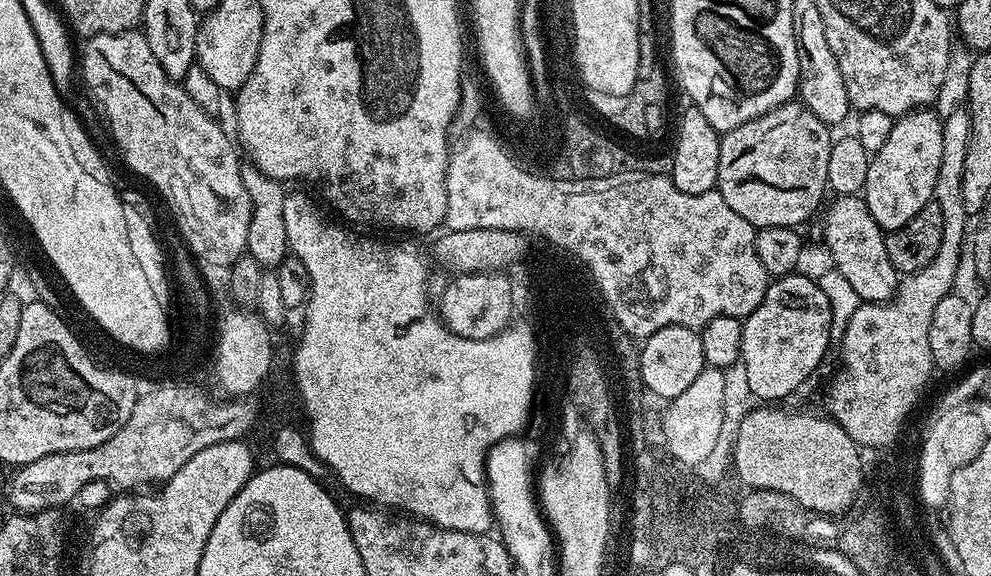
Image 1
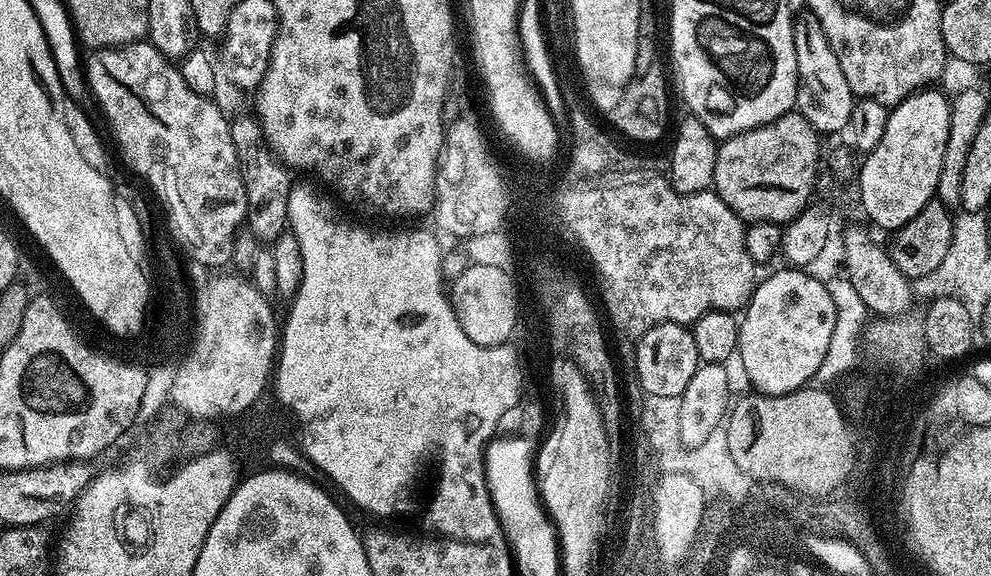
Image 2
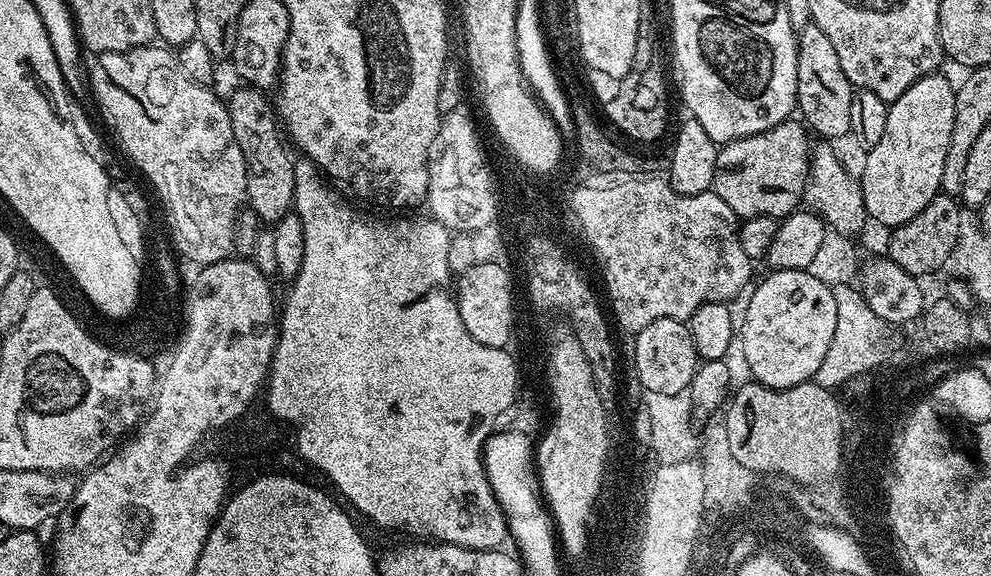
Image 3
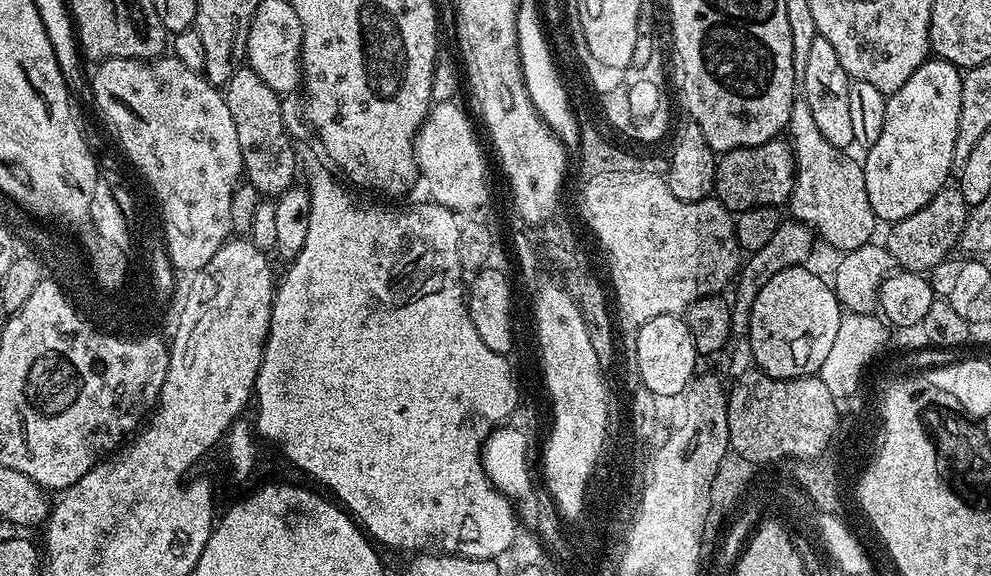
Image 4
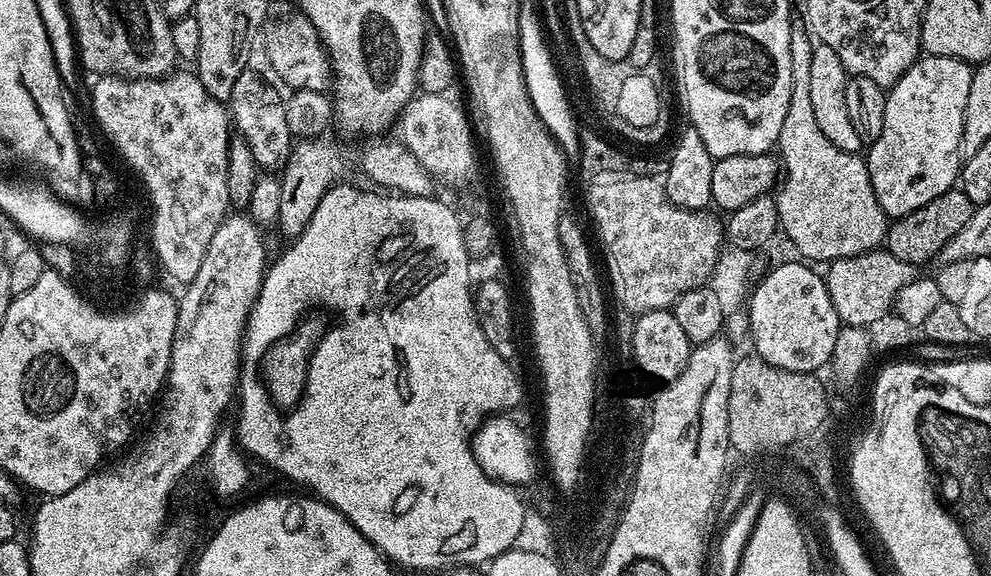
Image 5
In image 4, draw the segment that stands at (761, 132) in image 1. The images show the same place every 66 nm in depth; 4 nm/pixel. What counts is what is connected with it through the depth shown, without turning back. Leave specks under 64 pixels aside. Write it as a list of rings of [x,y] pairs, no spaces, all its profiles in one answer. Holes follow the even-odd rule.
[[[787,139],[767,140],[765,144],[736,148],[725,152],[716,162],[715,195],[729,210],[743,210],[766,206],[775,208],[791,201],[792,187],[796,181],[796,159]]]

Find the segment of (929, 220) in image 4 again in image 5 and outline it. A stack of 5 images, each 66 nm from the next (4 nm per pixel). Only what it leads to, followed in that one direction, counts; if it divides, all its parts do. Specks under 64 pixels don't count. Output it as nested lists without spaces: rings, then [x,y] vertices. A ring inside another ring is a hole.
[[[954,186],[949,192],[938,194],[938,198],[926,202],[926,206],[918,206],[918,210],[910,214],[895,217],[888,226],[886,249],[896,258],[917,266],[923,266],[927,260],[935,261],[942,246],[946,246],[946,242],[950,242],[966,222],[970,222],[973,207],[970,198]]]

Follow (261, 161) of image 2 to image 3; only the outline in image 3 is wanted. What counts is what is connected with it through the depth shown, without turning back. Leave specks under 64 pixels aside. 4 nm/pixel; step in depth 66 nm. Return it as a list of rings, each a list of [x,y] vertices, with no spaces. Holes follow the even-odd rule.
[[[251,85],[239,87],[230,98],[228,97],[226,103],[234,131],[234,140],[238,142],[243,162],[246,164],[245,199],[249,209],[257,214],[261,223],[275,224],[291,211],[290,206],[293,207],[294,204],[293,190],[296,179],[293,166],[295,161],[293,157],[290,158],[284,146],[285,141],[279,132],[275,111],[271,101],[265,98],[267,95],[261,89],[253,88]]]

